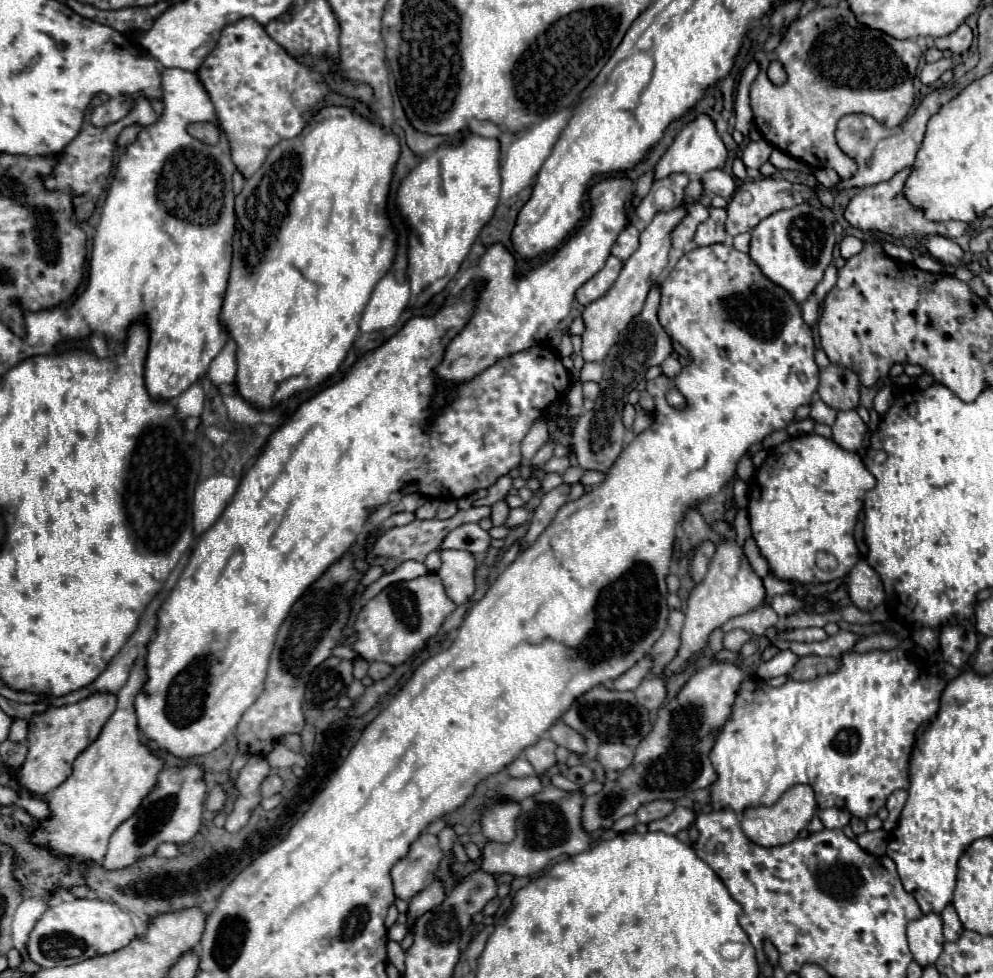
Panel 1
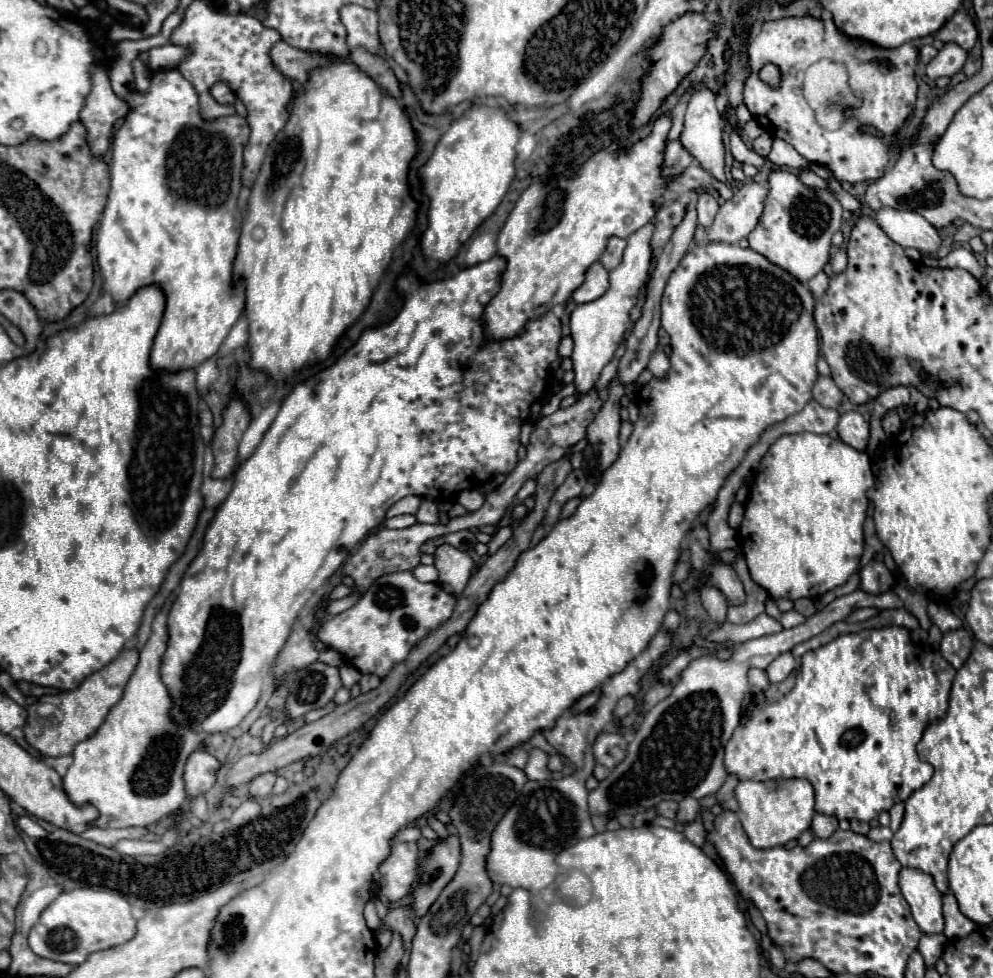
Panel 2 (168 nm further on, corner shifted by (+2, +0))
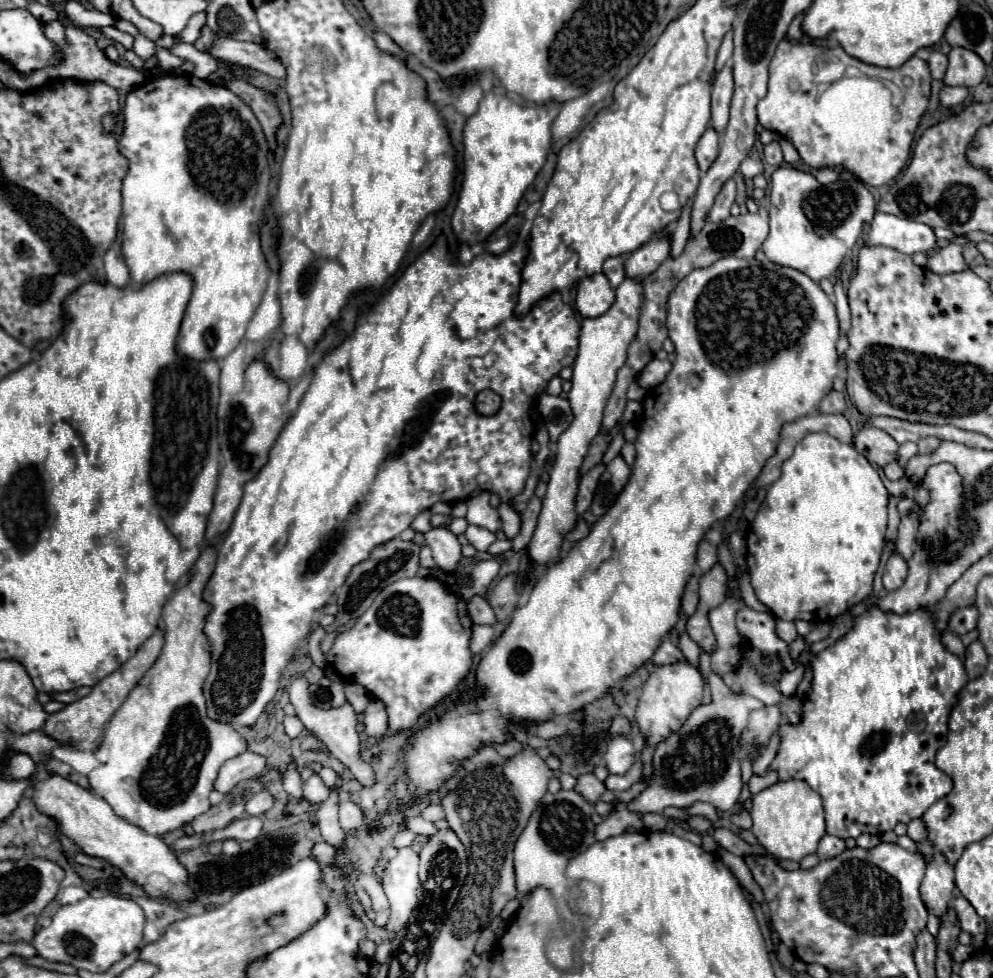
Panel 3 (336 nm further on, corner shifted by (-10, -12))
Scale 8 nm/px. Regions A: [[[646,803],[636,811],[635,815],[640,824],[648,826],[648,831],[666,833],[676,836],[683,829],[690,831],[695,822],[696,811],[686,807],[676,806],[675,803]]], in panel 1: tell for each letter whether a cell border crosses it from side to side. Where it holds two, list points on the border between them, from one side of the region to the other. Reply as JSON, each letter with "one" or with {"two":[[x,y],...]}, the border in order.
{"A":{"two":[[675,808],[665,816],[652,820],[647,824]]}}

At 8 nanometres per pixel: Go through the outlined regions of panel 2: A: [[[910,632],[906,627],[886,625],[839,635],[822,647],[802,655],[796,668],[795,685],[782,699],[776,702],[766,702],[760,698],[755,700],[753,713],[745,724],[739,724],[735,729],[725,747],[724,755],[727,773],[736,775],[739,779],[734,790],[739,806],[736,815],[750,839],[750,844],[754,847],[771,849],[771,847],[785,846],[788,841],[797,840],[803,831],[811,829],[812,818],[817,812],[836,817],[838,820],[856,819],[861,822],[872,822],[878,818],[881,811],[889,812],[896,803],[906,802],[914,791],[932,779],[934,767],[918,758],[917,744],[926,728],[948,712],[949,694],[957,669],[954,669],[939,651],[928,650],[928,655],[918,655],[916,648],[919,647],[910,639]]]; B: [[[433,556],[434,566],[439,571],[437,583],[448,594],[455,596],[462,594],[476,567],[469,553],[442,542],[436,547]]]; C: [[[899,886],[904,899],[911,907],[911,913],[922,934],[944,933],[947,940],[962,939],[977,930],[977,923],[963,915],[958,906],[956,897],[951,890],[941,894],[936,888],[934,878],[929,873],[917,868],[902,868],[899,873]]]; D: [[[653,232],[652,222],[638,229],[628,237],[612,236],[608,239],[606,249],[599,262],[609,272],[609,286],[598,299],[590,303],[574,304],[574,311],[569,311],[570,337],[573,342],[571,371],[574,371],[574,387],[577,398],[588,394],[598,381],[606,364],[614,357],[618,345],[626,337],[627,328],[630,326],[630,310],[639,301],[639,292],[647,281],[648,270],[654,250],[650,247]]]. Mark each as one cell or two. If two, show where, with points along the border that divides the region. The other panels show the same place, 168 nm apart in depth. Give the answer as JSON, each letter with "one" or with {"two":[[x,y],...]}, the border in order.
{"A":{"two":[[739,781],[804,778],[813,789],[817,811]]},"B":"one","C":{"two":[[943,894],[942,913],[943,932]]},"D":{"two":[[627,239],[621,260],[608,271]]}}

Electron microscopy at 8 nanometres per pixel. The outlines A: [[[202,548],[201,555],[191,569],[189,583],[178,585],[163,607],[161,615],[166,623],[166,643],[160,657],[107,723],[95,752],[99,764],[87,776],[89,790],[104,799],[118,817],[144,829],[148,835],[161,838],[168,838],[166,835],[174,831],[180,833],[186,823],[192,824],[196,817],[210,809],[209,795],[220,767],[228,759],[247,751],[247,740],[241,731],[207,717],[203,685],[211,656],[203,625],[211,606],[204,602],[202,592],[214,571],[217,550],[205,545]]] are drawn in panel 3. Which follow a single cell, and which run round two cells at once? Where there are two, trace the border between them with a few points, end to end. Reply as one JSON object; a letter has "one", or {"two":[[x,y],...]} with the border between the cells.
{"A":"one"}

